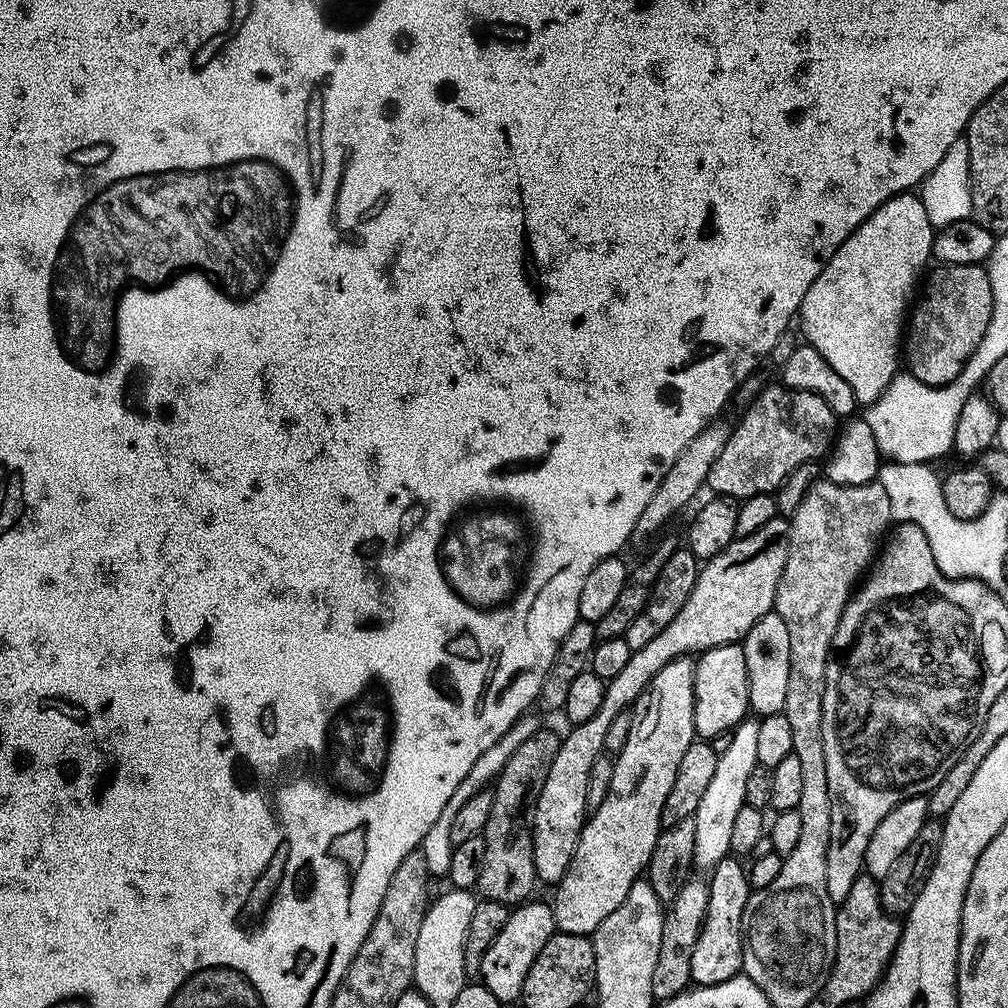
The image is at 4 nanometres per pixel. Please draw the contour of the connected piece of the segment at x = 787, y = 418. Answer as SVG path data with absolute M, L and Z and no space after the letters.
M769 383L764 387L756 395L755 400L745 407L748 409L745 410L744 417L737 424L734 424L726 446L722 446L722 450L708 475L706 488L707 491L712 491L709 493L733 502L745 500L754 494L775 493L780 483L795 468L827 457L838 431L836 411L828 405L826 398L822 398L810 390L794 390L793 388L785 388L783 383L775 383Z

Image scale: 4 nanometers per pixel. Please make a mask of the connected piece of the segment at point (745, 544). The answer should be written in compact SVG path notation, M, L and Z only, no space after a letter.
M778 514L766 522L762 530L754 530L754 534L732 540L722 554L710 558L701 567L698 582L694 582L694 590L690 590L690 598L686 598L686 606L678 610L674 622L670 622L670 626L666 626L666 630L662 630L662 634L655 636L647 646L642 646L642 650L633 652L625 668L606 681L598 714L587 722L571 725L567 729L569 732L563 733L558 754L554 754L554 762L550 762L550 774L546 774L546 782L542 782L542 790L532 809L534 870L541 885L559 884L574 858L574 850L589 811L586 806L586 782L590 766L594 766L594 758L604 752L606 729L610 727L610 722L635 705L662 666L708 648L743 641L750 626L775 609L778 582L786 566L788 525L789 521Z

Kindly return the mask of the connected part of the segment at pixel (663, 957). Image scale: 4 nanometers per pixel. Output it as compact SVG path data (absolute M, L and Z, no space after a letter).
M688 878L681 883L678 894L667 905L662 922L662 943L658 950L658 962L654 966L654 986L652 995L657 1001L671 1000L679 996L692 984L690 974L690 958L694 955L694 942L698 942L698 934L702 930L702 922L706 918L706 902L708 901L708 880L692 880Z

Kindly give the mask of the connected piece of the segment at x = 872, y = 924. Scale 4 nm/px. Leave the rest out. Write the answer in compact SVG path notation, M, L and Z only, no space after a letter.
M861 874L854 882L854 890L846 894L846 898L836 909L836 957L832 963L832 972L828 975L828 981L824 983L823 999L859 1002L868 993L873 992L896 952L901 931L901 921L883 909L879 883L871 876Z

